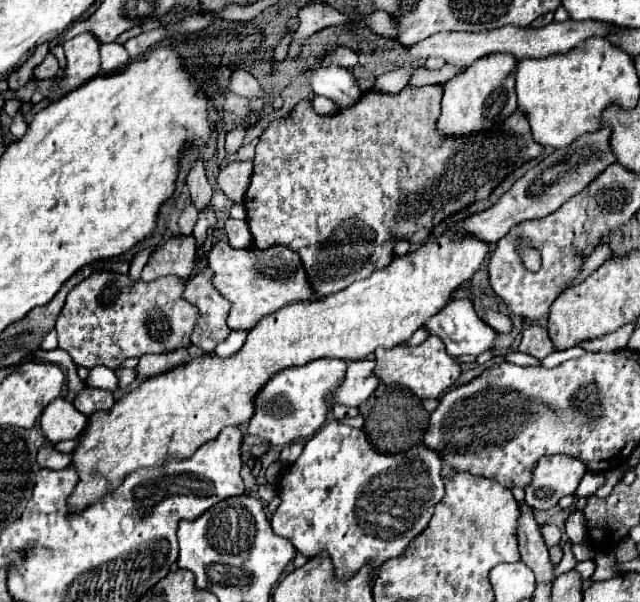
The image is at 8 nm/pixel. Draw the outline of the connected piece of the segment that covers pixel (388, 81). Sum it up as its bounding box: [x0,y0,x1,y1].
[372,66,412,94]

